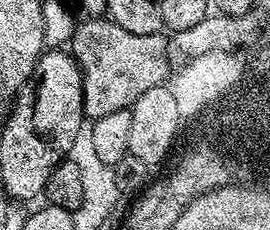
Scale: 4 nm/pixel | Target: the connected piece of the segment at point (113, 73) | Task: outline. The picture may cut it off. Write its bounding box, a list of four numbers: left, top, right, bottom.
[69,19,168,119]

